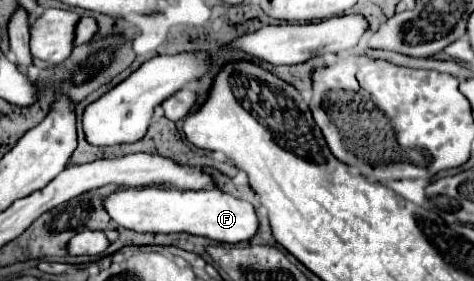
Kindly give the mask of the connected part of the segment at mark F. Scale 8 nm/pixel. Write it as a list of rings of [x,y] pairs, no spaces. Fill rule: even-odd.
[[[133,187],[117,191],[107,199],[107,213],[115,223],[133,231],[191,233],[223,243],[241,243],[257,233],[257,215],[251,203],[231,197],[219,189],[179,191],[169,187]]]

